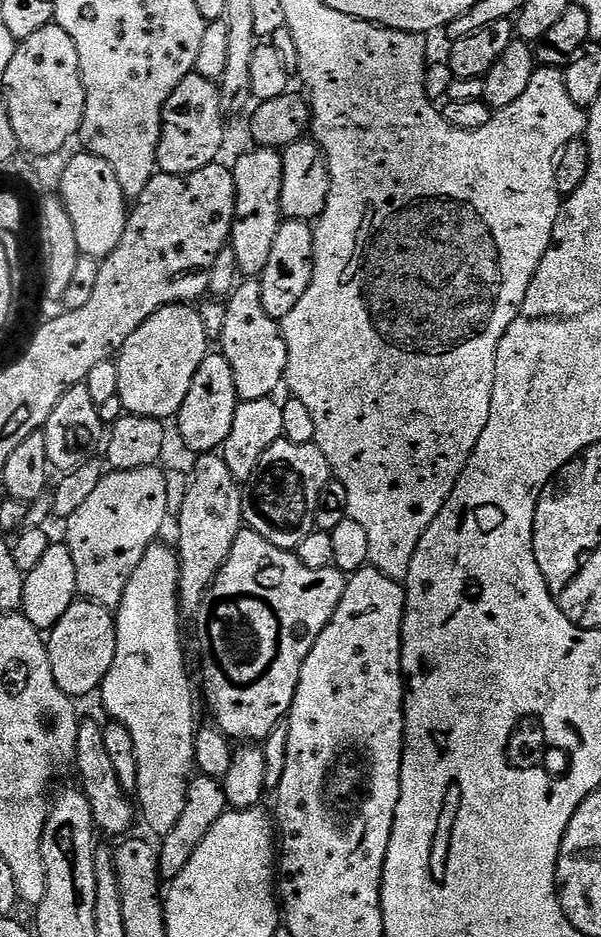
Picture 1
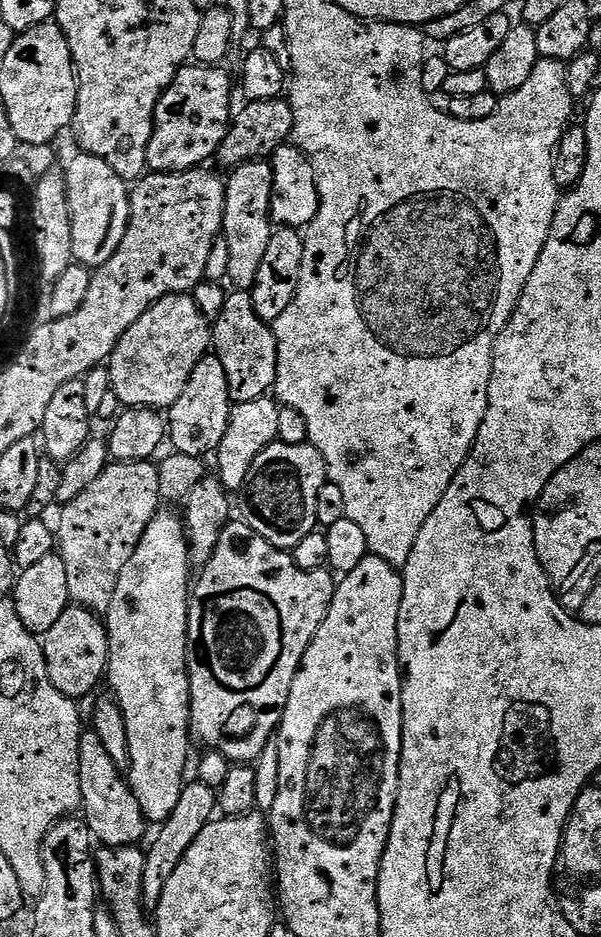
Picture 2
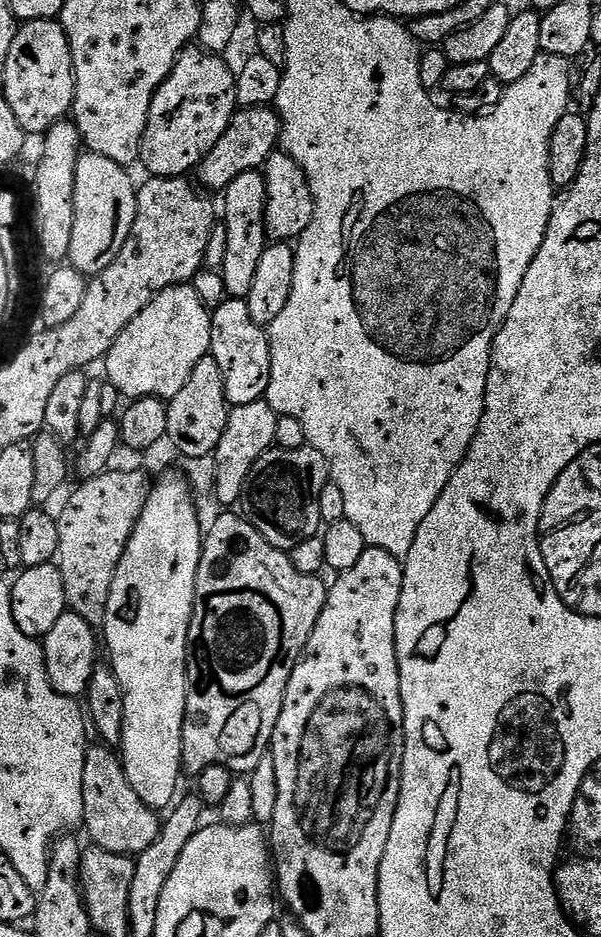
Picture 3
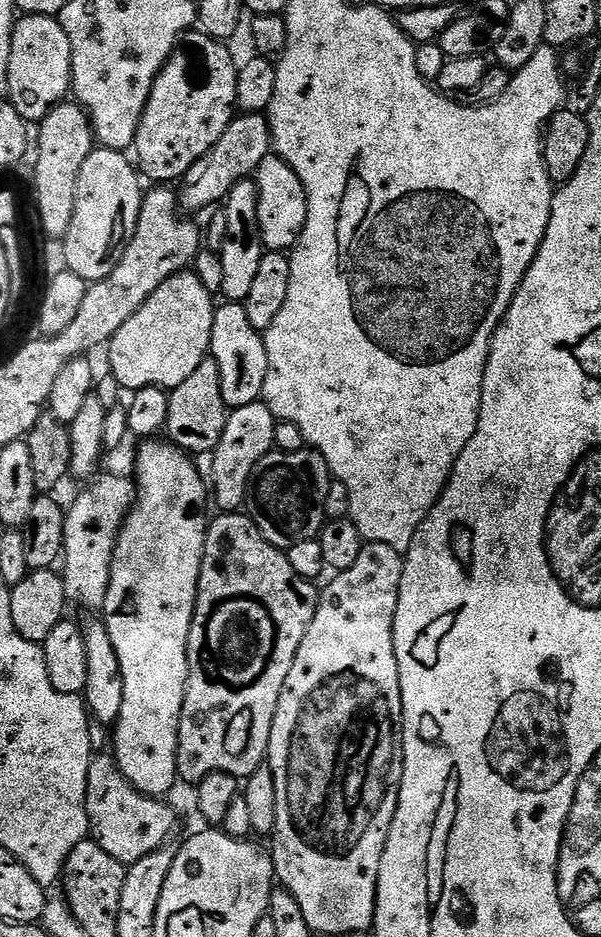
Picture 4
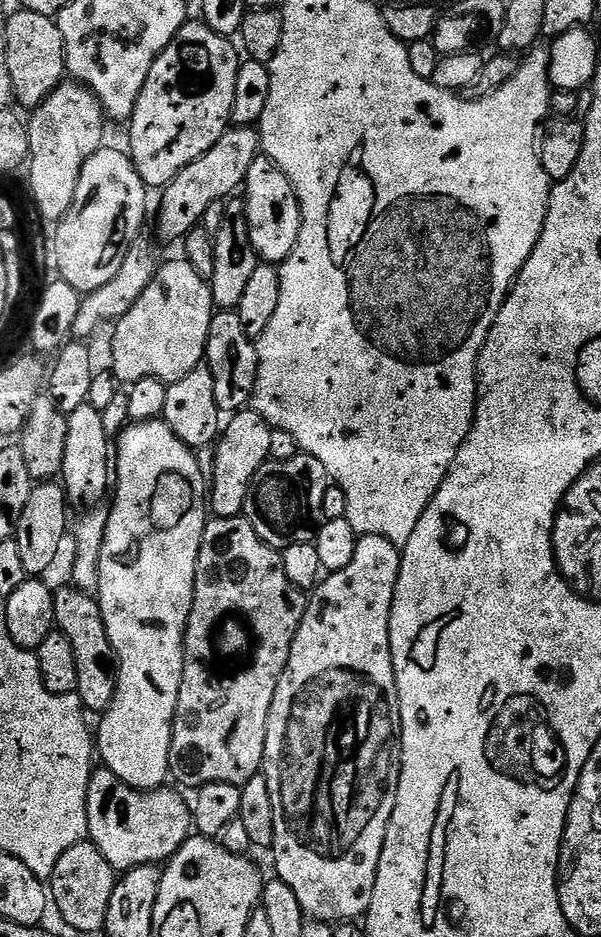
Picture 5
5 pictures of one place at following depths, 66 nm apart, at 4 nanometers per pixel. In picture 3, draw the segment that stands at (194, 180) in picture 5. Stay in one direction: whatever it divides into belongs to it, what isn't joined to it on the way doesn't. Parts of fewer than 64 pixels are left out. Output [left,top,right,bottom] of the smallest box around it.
[198,107,280,194]

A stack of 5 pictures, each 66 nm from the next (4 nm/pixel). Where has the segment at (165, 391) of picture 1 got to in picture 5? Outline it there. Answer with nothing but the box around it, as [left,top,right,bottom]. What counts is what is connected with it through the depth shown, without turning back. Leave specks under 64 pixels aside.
[110,258,214,386]

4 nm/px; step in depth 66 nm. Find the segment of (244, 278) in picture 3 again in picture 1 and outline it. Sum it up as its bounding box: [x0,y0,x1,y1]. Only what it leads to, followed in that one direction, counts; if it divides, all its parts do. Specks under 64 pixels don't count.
[230,146,282,278]

